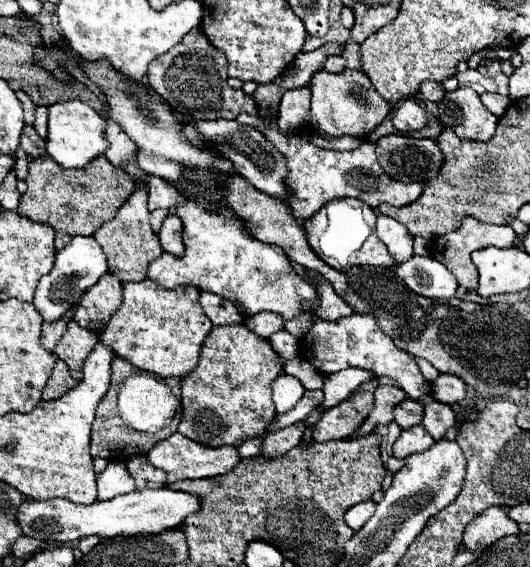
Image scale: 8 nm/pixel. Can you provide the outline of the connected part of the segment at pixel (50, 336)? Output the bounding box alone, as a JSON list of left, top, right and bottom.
[41,313,73,353]

